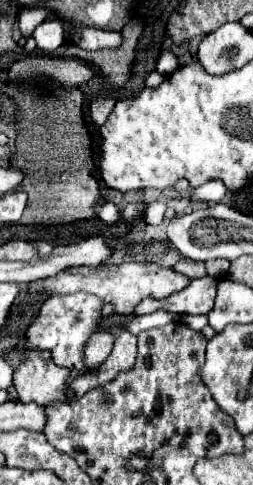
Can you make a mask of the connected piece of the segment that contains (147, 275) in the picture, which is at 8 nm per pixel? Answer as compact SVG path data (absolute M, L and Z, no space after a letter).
M126 262L118 266L96 266L96 268L68 268L64 272L58 272L54 278L44 278L28 284L30 296L62 296L62 294L74 294L74 292L88 292L98 296L104 304L112 304L116 314L134 314L136 306L146 298L166 298L172 292L182 290L190 282L188 276L174 272L172 268L162 268L158 264L138 264L138 262Z

